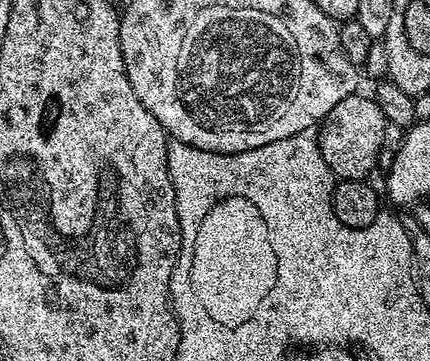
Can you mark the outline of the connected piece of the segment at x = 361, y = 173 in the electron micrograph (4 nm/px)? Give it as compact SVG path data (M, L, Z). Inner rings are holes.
M356 94L337 102L318 125L317 143L332 177L342 180L366 181L376 171L378 151L388 139L389 123L381 106L370 95Z

